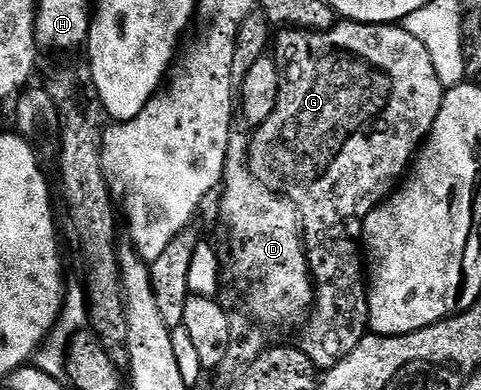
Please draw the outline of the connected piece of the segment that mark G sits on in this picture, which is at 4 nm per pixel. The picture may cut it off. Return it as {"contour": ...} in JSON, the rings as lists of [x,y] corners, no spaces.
{"contour":[[[339,20],[327,30],[309,31],[285,28],[279,33],[276,35],[275,45],[277,44],[277,50],[280,54],[278,57],[283,63],[284,78],[279,91],[279,103],[273,112],[273,116],[269,116],[269,120],[262,122],[252,133],[255,135],[251,138],[251,146],[249,142],[247,164],[251,167],[251,174],[256,182],[259,182],[266,190],[282,194],[299,211],[301,233],[305,239],[305,253],[309,259],[315,288],[314,310],[309,321],[302,327],[304,330],[301,348],[305,352],[305,356],[309,356],[309,360],[314,366],[320,371],[326,372],[341,360],[345,360],[345,356],[349,356],[349,352],[353,352],[353,348],[357,348],[359,341],[366,338],[369,333],[369,319],[367,317],[368,283],[365,281],[365,266],[360,255],[359,258],[355,255],[354,244],[347,242],[347,226],[353,225],[354,222],[356,225],[362,220],[373,207],[378,206],[391,193],[396,183],[406,175],[409,163],[414,159],[421,143],[430,134],[431,125],[437,120],[437,112],[441,112],[445,89],[441,80],[438,79],[437,72],[434,71],[431,56],[425,46],[409,35],[402,25]]]}

